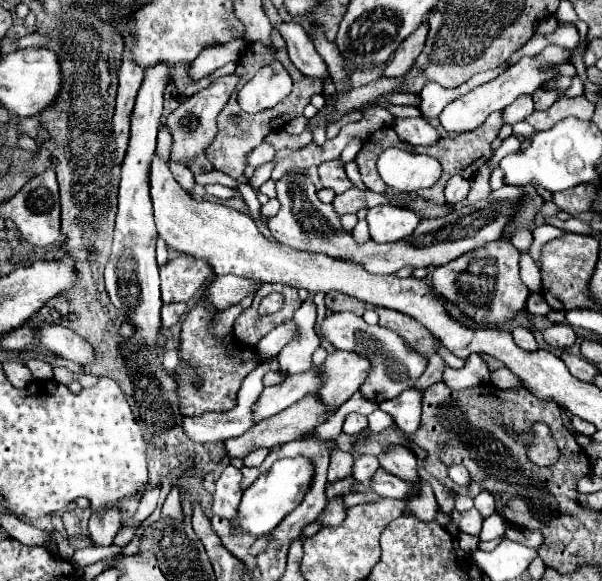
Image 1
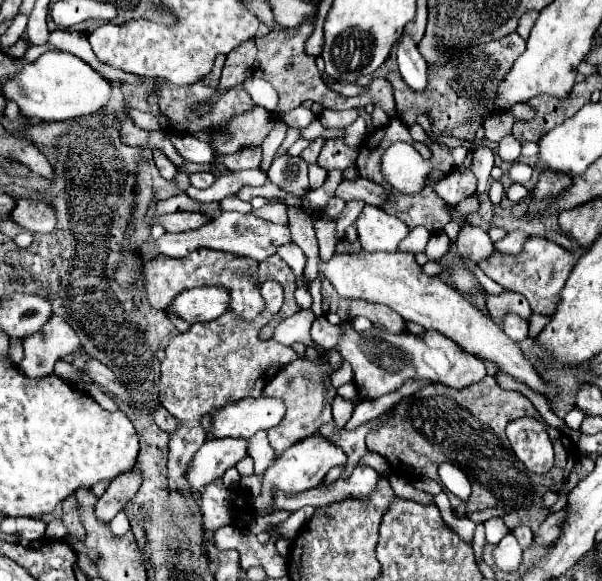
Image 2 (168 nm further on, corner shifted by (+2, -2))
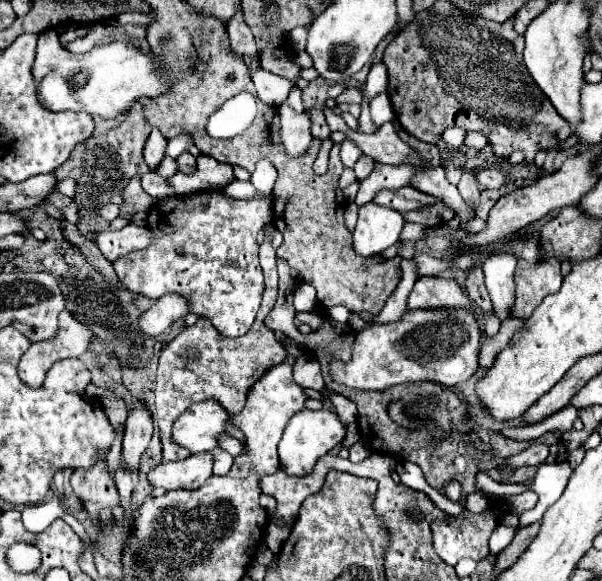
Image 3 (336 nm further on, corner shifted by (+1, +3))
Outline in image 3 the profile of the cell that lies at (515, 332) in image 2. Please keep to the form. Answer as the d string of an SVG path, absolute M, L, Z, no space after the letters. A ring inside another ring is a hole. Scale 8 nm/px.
M505 246L503 252L493 254L489 260L483 262L485 286L493 302L493 312L501 322L513 318L511 310L515 304L515 282L513 282L515 266L517 260L511 252L511 246Z

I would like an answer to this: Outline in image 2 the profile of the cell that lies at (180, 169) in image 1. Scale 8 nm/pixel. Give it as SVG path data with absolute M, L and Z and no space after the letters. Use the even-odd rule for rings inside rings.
M152 149L152 153L154 153L154 163L156 163L156 167L158 167L158 171L160 171L160 175L164 177L164 179L172 179L176 173L178 173L178 169L176 169L176 165L164 155L164 151L160 151L160 149Z

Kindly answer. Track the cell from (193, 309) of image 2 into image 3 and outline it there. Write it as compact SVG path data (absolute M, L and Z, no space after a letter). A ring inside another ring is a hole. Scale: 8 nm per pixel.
M183 294L161 296L147 312L139 318L139 330L151 336L163 334L175 320L185 318L191 312L189 300Z

